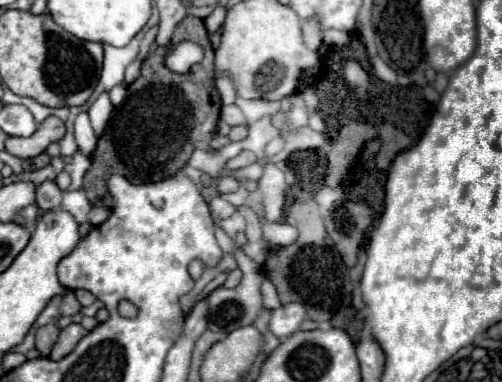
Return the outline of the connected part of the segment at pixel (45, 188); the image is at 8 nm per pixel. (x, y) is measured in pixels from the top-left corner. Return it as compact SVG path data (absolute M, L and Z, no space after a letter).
M44 182L36 188L36 204L42 210L54 210L62 202L62 192L56 182Z

